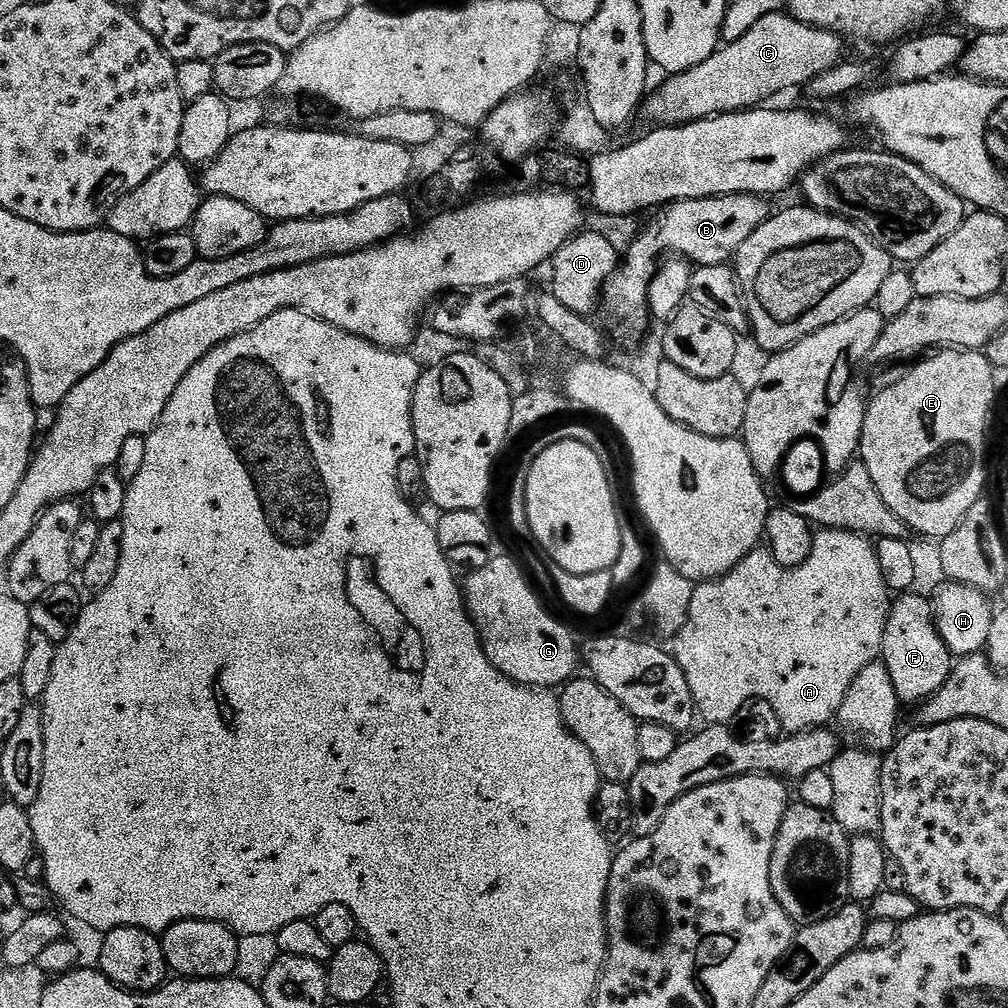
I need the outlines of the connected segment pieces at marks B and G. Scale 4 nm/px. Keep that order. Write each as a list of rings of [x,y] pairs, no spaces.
[[[756,194],[711,196],[705,200],[677,200],[655,213],[656,221],[632,240],[628,253],[623,253],[620,267],[609,276],[602,289],[602,308],[608,311],[612,336],[624,348],[632,348],[644,336],[650,325],[648,287],[656,276],[659,252],[675,254],[696,266],[728,264],[750,238],[750,234],[767,220],[770,209]]]
[[[493,555],[486,566],[469,576],[472,577],[468,585],[465,583],[462,588],[466,611],[472,617],[485,654],[503,676],[537,690],[556,690],[577,675],[582,652],[578,644],[576,648],[571,630],[540,605],[523,570],[510,557]]]

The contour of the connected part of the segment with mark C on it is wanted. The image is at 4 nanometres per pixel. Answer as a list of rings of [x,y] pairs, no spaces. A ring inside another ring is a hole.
[[[783,11],[768,13],[750,26],[741,40],[725,43],[706,62],[669,75],[668,81],[645,99],[643,115],[648,115],[653,125],[675,126],[727,112],[749,111],[779,92],[808,85],[815,76],[841,63],[844,44],[835,32],[798,22]]]

